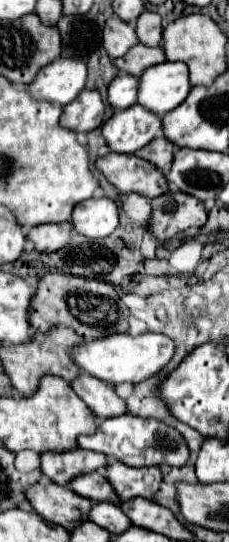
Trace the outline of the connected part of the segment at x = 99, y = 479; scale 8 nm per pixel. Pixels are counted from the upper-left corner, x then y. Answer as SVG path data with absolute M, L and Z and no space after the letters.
M99 470L89 472L89 474L79 474L67 486L73 492L77 492L79 496L83 496L83 498L89 498L89 500L111 500L111 502L119 504L119 500L115 500L115 492L111 492L111 486L107 484L105 476Z

